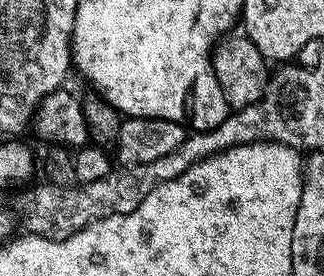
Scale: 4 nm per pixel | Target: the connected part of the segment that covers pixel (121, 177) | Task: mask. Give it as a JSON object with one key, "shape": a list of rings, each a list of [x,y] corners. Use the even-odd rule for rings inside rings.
{"shape":[[[227,117],[215,131],[187,134],[183,142],[186,144],[186,155],[176,155],[172,152],[167,154],[170,159],[162,155],[151,163],[118,165],[99,180],[91,183],[79,182],[73,187],[58,187],[55,183],[43,182],[43,187],[38,187],[34,191],[30,212],[26,215],[25,230],[32,235],[65,237],[75,235],[77,231],[81,231],[83,227],[96,219],[105,219],[108,215],[127,215],[129,211],[136,210],[140,201],[144,201],[144,197],[153,187],[157,187],[159,183],[167,183],[169,179],[174,179],[177,175],[185,176],[187,171],[182,168],[182,163],[186,163],[186,159],[192,159],[198,163],[210,155],[217,155],[219,151],[233,146],[238,140],[236,121],[233,117]]]}

